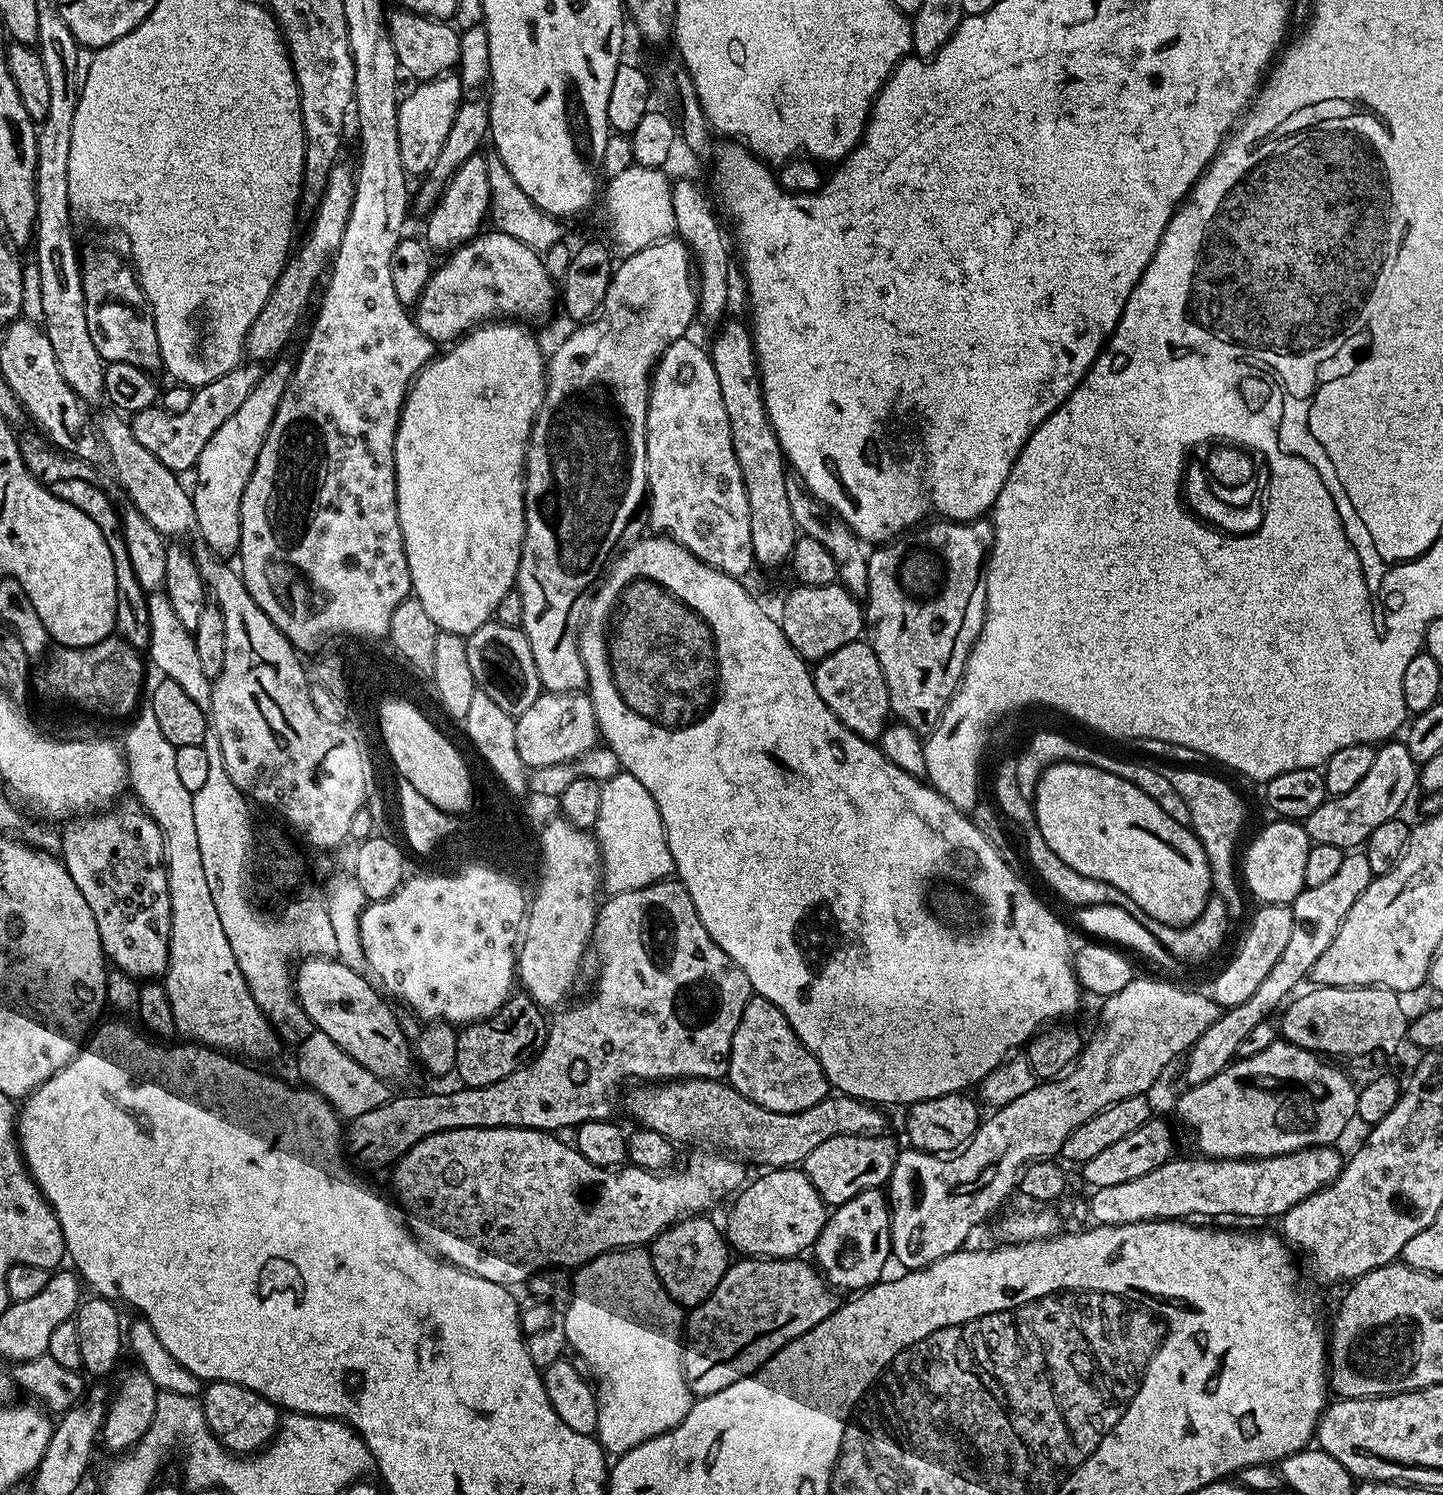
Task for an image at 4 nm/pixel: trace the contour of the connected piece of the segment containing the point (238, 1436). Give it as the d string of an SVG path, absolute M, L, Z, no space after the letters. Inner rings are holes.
M213 1380L203 1389L202 1403L204 1406L204 1417L208 1423L209 1430L212 1432L212 1437L214 1437L227 1452L233 1454L259 1453L272 1443L280 1427L282 1416L276 1405L271 1404L266 1398L262 1398L254 1389L244 1388L241 1384Z

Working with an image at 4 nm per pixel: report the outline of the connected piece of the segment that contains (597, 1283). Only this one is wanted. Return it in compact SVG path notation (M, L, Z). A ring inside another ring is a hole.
M643 1247L607 1252L581 1265L575 1276L572 1301L562 1317L567 1347L590 1366L598 1402L598 1426L594 1435L609 1457L618 1458L634 1450L634 1446L642 1446L642 1442L674 1430L690 1414L694 1397L682 1366L686 1312L677 1300L666 1294L654 1270L651 1253Z

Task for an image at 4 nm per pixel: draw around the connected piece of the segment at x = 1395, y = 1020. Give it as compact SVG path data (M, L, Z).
M1312 986L1309 989L1309 992L1301 991L1283 1009L1284 1017L1278 1020L1279 1035L1289 1044L1297 1044L1300 1048L1309 1048L1317 1054L1332 1057L1392 1052L1400 1043L1405 1043L1410 1020L1404 1017L1401 997L1389 988Z

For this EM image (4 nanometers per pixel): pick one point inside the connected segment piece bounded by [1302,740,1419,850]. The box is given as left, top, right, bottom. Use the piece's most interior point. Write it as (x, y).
(1346, 821)

